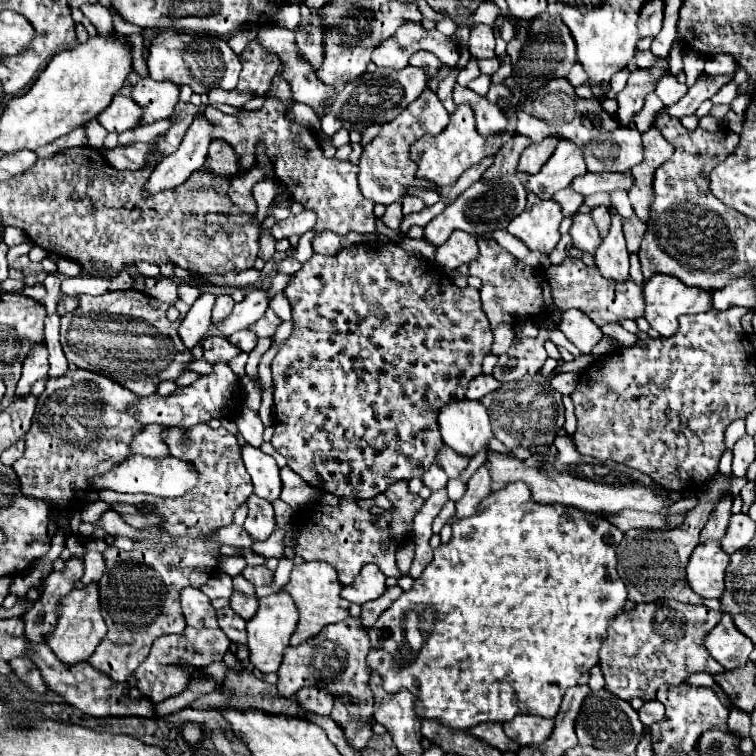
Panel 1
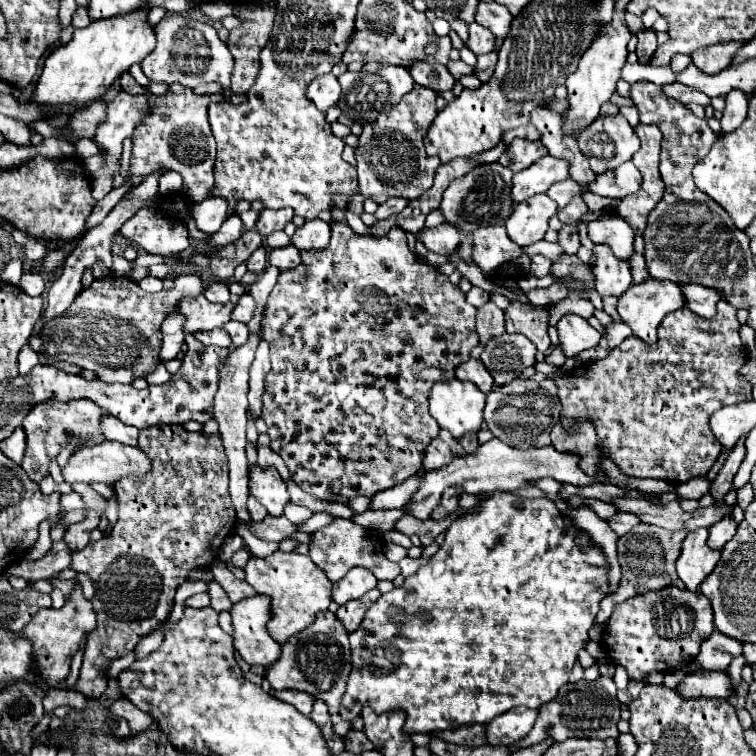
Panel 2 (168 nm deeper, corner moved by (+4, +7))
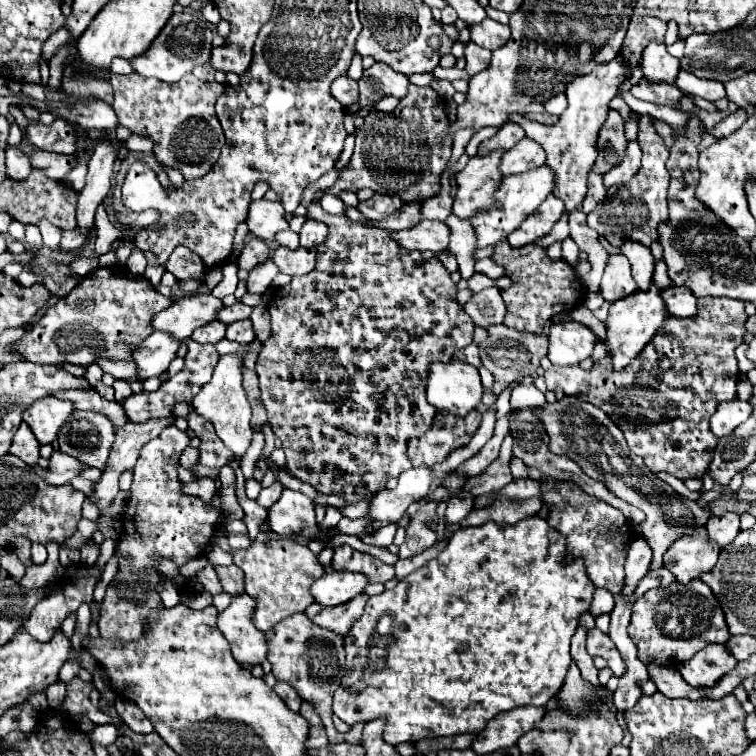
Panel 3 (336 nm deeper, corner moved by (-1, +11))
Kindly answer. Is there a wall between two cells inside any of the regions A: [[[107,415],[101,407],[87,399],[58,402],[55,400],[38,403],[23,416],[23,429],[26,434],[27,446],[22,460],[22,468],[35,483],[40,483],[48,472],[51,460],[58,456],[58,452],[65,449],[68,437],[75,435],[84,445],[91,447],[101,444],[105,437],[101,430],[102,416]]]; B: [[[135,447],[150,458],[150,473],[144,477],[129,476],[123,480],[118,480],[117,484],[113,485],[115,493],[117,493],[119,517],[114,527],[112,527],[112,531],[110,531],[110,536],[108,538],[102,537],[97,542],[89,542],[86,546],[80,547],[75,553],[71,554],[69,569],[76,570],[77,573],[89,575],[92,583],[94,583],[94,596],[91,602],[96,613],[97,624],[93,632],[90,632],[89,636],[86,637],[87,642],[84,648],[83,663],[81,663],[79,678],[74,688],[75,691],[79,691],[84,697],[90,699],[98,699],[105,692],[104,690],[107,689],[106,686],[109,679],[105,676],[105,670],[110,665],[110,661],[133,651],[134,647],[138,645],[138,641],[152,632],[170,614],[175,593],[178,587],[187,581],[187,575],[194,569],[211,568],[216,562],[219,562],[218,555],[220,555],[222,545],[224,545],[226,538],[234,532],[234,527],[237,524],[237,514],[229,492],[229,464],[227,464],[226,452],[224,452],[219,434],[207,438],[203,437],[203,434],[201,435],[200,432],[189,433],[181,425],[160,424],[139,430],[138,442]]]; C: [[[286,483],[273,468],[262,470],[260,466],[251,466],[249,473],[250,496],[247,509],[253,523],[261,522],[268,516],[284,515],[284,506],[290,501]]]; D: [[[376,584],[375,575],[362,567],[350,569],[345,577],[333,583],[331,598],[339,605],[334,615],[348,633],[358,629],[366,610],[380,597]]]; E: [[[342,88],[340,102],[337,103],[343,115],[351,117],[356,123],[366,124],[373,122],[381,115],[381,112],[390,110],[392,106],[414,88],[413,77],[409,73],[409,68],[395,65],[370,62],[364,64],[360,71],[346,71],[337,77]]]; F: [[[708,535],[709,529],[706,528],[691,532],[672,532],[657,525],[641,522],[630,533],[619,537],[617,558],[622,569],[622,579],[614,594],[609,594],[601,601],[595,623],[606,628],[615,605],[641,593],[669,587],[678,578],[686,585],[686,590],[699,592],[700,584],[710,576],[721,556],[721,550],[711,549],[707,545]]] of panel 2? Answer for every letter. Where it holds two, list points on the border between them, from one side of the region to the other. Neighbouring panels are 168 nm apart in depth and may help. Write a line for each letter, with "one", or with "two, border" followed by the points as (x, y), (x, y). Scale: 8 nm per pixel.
A: one
B: one
C: two, border (250, 494), (260, 503), (269, 513)
D: two, border (375, 588), (367, 591), (357, 599), (348, 600), (339, 605)
E: one
F: two, border (687, 532), (681, 542), (681, 547), (674, 563), (678, 577)

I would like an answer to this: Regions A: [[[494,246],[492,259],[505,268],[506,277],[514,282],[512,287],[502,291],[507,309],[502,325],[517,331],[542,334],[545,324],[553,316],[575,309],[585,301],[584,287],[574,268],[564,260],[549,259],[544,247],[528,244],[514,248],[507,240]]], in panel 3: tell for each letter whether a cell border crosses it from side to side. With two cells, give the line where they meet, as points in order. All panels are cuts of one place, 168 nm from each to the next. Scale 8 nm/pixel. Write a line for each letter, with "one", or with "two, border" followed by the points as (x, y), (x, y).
A: one

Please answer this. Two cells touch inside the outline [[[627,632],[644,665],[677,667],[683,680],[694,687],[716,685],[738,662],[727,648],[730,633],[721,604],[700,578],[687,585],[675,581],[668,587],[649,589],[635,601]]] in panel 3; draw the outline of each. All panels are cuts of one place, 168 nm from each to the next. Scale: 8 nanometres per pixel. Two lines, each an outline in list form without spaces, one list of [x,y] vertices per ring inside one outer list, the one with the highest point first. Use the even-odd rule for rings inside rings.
[[[700,578],[684,585],[680,581],[668,587],[649,589],[632,608],[628,636],[638,649],[637,657],[649,664],[678,667],[710,643],[726,644],[730,638],[719,600]]]
[[[710,643],[677,668],[689,685],[708,688],[731,672],[737,662],[727,644]]]

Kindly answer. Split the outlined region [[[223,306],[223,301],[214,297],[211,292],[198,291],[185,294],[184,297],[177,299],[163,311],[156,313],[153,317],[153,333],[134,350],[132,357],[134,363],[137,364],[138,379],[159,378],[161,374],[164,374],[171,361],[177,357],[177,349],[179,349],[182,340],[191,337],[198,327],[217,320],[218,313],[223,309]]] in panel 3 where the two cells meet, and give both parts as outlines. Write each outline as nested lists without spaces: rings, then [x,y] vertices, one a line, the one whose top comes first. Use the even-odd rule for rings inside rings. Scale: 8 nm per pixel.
[[[211,292],[185,294],[153,317],[153,330],[168,331],[179,340],[191,337],[198,327],[217,320],[223,301]]]
[[[153,330],[151,336],[134,350],[132,360],[137,364],[138,379],[159,378],[164,374],[171,361],[177,357],[181,343],[182,340],[168,331]]]

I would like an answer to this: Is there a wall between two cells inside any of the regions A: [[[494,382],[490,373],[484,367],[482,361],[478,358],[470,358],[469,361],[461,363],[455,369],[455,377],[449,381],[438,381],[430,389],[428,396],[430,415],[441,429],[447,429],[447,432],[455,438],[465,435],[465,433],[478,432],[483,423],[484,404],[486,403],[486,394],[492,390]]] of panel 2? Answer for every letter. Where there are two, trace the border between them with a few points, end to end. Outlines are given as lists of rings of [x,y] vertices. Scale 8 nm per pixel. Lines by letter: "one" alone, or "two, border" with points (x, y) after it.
A: two, border (455, 377), (471, 380), (485, 394)

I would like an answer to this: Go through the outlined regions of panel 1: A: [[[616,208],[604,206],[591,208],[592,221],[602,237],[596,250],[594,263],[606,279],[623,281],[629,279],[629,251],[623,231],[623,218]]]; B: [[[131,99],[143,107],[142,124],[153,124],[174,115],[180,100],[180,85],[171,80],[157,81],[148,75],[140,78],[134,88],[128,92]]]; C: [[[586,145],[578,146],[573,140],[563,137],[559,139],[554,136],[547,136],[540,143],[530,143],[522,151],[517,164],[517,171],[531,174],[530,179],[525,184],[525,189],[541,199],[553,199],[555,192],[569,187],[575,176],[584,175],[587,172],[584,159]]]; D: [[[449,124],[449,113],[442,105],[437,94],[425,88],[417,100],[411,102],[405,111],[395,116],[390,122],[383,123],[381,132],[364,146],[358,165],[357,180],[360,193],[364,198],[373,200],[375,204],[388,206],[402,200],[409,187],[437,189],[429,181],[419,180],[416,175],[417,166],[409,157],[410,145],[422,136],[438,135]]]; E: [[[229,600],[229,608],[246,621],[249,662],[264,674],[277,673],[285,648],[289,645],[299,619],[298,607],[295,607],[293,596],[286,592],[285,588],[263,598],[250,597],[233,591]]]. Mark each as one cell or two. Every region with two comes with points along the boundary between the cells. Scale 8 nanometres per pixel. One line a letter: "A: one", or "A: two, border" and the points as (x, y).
A: two, border (609, 210), (609, 228), (603, 239)
B: one
C: two, border (559, 139), (553, 152), (539, 170), (531, 175)
D: one
E: two, border (259, 598), (257, 609), (246, 622)

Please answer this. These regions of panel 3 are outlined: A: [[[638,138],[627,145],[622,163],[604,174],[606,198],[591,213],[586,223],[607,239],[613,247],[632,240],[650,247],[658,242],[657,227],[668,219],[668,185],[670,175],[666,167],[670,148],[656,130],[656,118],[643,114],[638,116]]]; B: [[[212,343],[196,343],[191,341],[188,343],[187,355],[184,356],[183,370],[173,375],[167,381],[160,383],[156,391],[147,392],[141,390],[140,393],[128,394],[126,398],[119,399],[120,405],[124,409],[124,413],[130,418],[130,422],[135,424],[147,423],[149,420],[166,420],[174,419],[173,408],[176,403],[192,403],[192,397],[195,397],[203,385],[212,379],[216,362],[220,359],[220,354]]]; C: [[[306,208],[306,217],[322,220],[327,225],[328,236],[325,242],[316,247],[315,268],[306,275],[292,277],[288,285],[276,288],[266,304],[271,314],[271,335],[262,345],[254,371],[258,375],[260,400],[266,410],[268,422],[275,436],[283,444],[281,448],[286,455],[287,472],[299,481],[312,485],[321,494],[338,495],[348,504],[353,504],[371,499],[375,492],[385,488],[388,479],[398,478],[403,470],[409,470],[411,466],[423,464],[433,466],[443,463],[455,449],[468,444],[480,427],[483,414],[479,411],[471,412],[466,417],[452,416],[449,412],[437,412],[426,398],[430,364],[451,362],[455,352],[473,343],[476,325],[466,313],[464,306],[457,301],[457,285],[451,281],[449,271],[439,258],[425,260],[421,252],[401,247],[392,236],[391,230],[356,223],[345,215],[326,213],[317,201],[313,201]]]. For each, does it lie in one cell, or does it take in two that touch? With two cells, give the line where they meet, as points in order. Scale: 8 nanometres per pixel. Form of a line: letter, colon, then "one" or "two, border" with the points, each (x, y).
A: two, border (637, 140), (641, 151), (641, 159), (636, 174), (626, 183), (611, 185), (606, 188)
B: one
C: two, border (438, 412), (424, 433), (417, 438), (411, 438), (407, 442), (406, 455), (412, 465)

